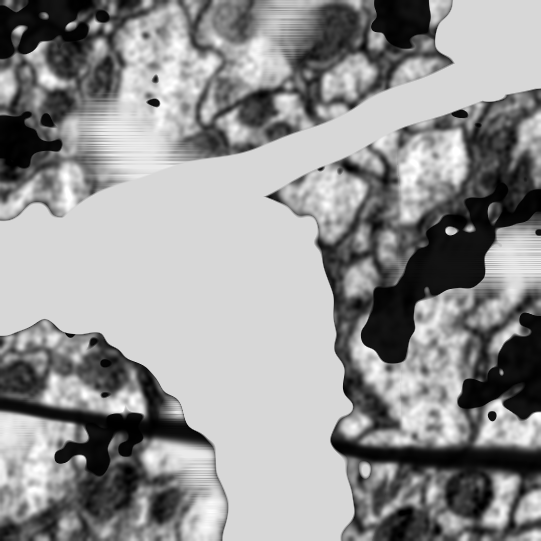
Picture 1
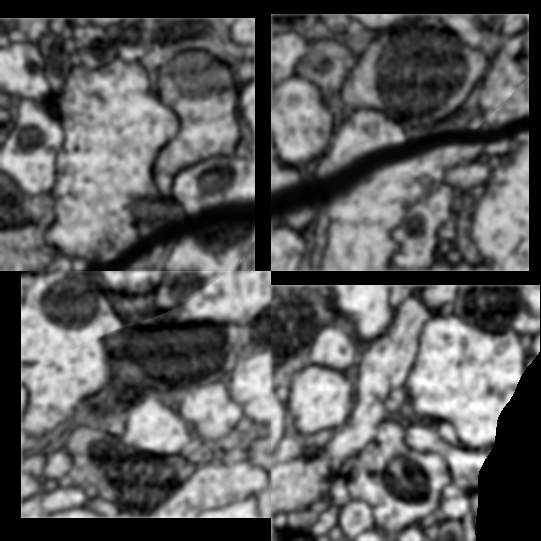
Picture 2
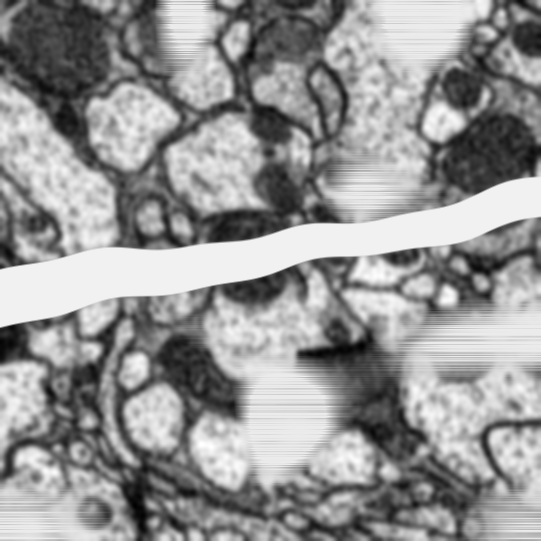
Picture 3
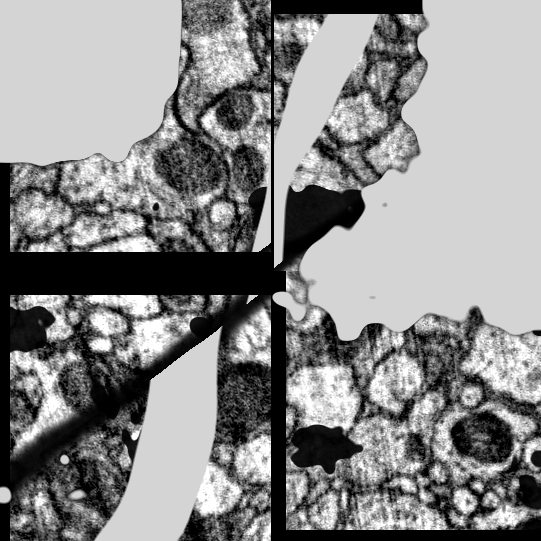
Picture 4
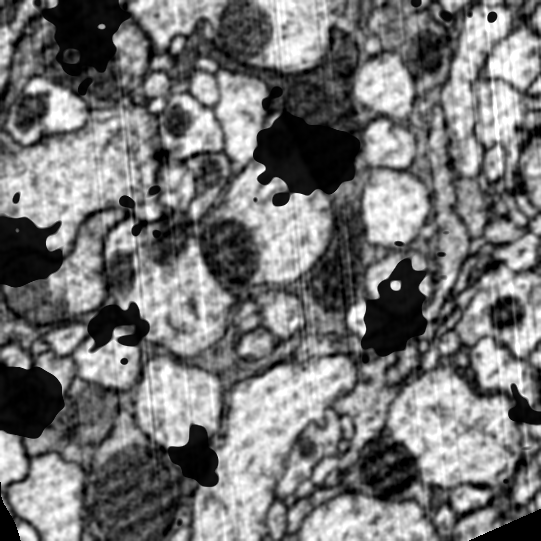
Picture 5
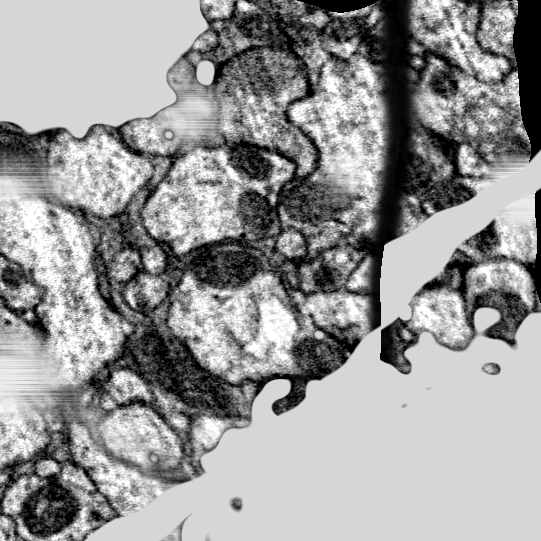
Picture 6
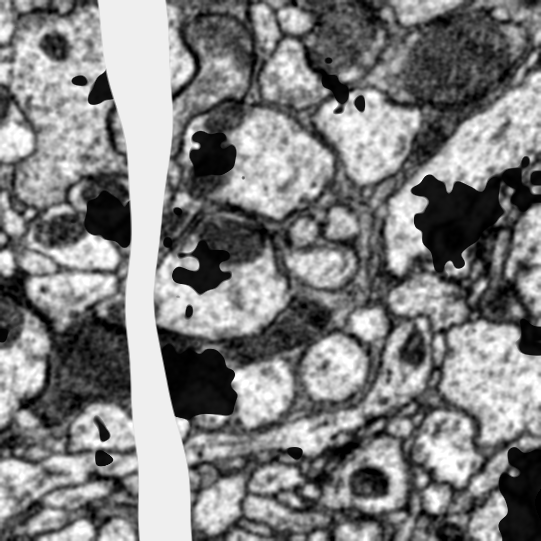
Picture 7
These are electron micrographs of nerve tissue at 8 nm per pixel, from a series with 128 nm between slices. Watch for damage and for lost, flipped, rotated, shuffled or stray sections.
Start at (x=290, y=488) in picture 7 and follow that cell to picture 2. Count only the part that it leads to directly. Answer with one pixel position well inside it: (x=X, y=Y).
(x=215, y=487)

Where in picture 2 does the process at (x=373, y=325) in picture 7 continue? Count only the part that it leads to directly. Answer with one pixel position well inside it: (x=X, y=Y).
(x=331, y=348)

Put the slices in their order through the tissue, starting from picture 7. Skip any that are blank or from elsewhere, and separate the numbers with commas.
7, 3, 5, 2, 6, 4, 1

